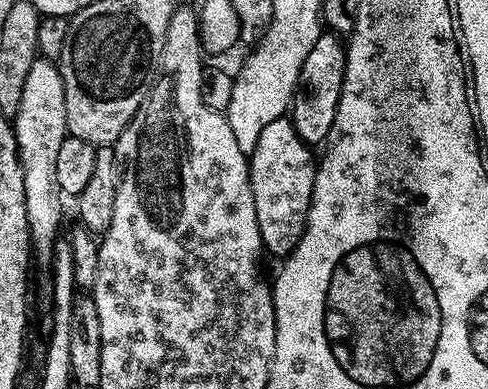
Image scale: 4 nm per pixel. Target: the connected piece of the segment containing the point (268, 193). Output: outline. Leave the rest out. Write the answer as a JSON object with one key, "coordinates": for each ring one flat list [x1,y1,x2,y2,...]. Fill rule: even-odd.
{"coordinates":[[284,116,273,120,273,124,269,124,261,132,261,137,257,139,257,148,253,148,253,152,249,156,249,165,251,168,251,187,253,188,253,204,257,208,257,228,261,232,261,240,263,241,263,250,271,253,278,260,286,259,287,255,293,252,293,248,301,240,304,230,307,229,307,213,311,207,311,197,313,196,313,184,315,183,315,167,317,165,316,155,311,155,311,150,305,143,299,139,299,134,295,131,296,123,290,117]]}

